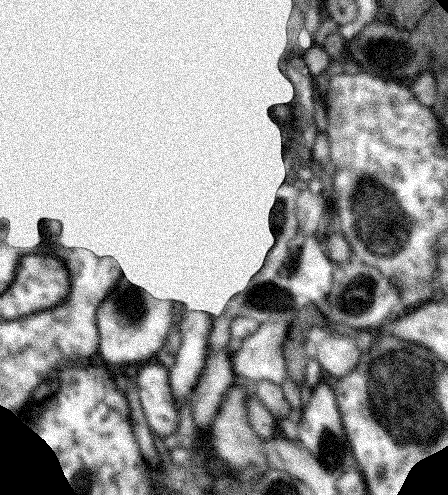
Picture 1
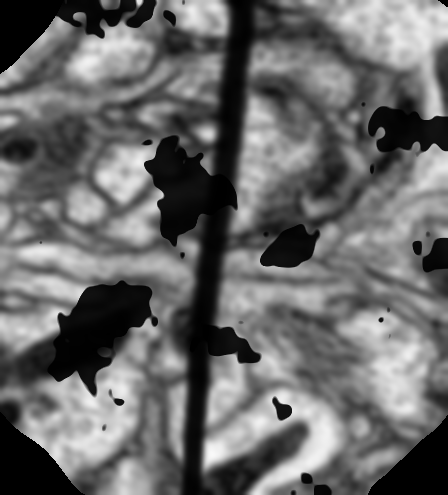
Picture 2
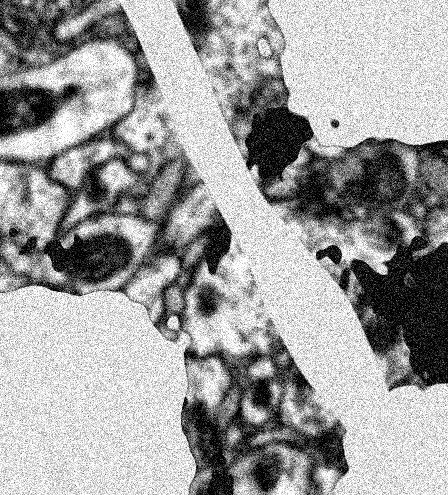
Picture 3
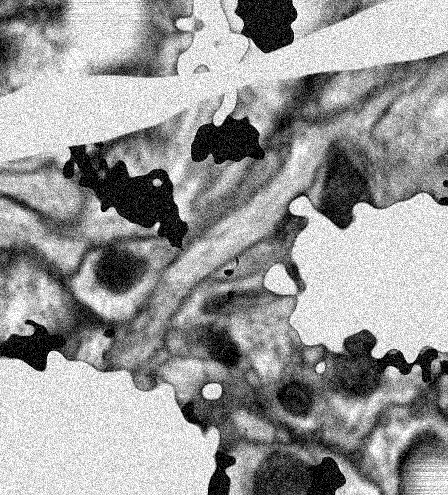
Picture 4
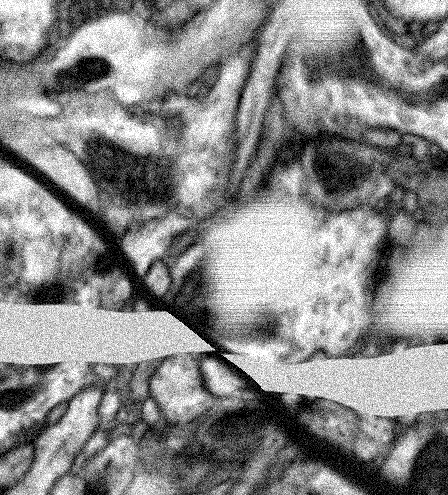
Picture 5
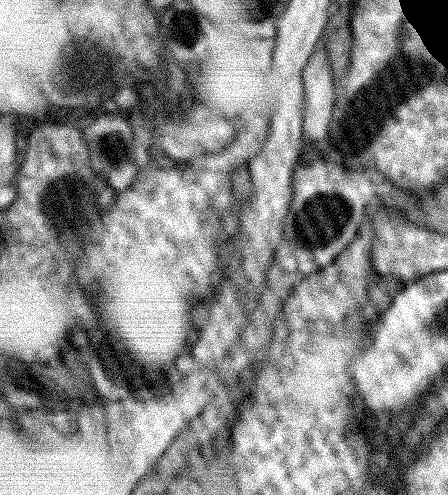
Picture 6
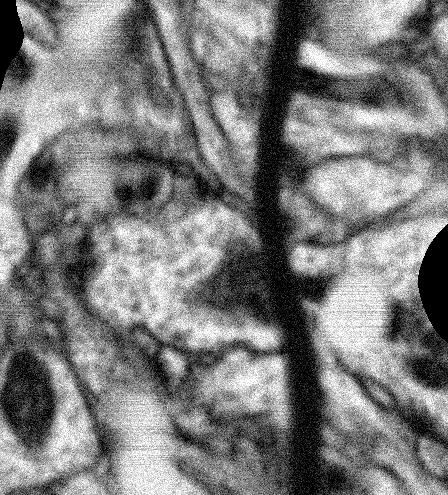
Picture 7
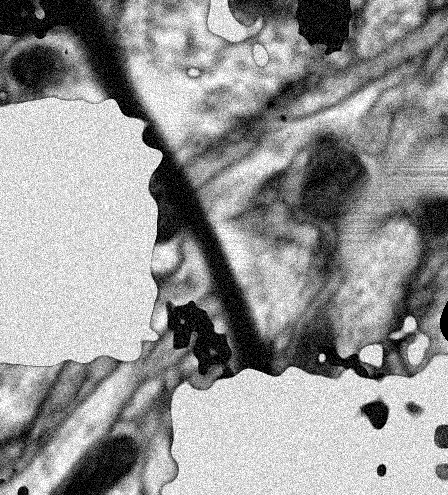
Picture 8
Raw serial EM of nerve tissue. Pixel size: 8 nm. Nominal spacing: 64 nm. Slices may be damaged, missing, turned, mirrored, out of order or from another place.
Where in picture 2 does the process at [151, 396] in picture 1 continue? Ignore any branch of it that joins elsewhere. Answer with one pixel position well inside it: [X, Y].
[58, 287]

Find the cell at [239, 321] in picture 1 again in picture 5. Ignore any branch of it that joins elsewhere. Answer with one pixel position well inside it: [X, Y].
[156, 282]

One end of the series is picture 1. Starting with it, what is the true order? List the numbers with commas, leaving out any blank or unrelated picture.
1, 4, 8, 6, 3, 2, 7, 5

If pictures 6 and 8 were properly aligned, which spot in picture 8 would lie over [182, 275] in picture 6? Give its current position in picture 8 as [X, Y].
[264, 234]

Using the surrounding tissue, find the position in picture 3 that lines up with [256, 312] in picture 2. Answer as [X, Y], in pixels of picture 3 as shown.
[179, 155]

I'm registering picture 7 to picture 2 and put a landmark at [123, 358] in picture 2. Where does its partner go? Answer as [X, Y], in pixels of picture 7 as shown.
[347, 263]

